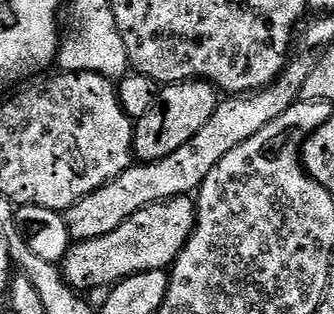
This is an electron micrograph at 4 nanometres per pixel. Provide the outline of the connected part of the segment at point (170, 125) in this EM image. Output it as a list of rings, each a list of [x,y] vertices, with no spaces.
[[[191,80],[181,84],[170,84],[161,91],[157,106],[149,114],[137,119],[134,132],[134,153],[143,163],[154,163],[166,158],[180,149],[182,145],[188,145],[198,132],[214,114],[220,103],[220,96],[209,86],[206,80]]]

